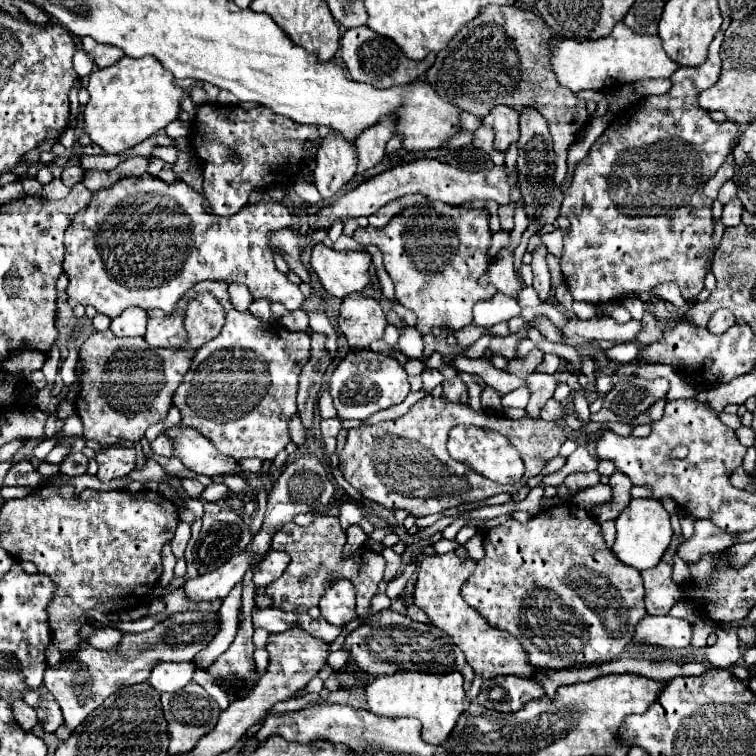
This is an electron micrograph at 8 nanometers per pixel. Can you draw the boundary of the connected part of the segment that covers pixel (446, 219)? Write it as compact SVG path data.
M428 201L426 205L406 207L398 213L388 225L376 227L358 227L354 239L362 245L376 245L384 255L384 269L394 281L396 287L396 301L406 309L412 309L418 317L416 329L420 333L430 333L432 327L446 325L448 329L462 329L472 323L472 307L478 301L492 299L496 295L496 287L492 285L478 285L478 279L486 273L490 265L488 247L492 241L492 233L488 227L490 215L486 209L468 209L468 207L454 207L440 201Z

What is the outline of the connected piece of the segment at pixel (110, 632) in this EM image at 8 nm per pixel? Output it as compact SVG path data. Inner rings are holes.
M100 627L100 629L96 629L86 641L88 641L92 647L98 647L98 649L110 649L110 647L114 647L116 643L120 643L120 639L122 639L122 631L112 629L112 627Z

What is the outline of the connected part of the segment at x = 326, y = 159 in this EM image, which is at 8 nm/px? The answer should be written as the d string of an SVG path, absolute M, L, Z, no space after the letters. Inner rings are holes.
M328 135L318 151L314 181L322 199L330 199L356 175L356 151L354 143L348 143L342 135Z

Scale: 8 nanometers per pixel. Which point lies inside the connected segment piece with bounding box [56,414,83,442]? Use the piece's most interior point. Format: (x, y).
(73, 426)

